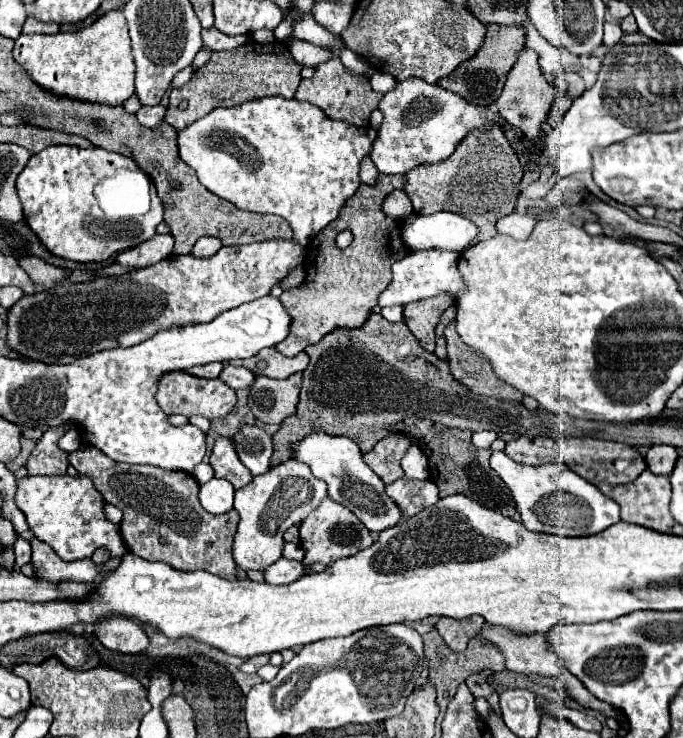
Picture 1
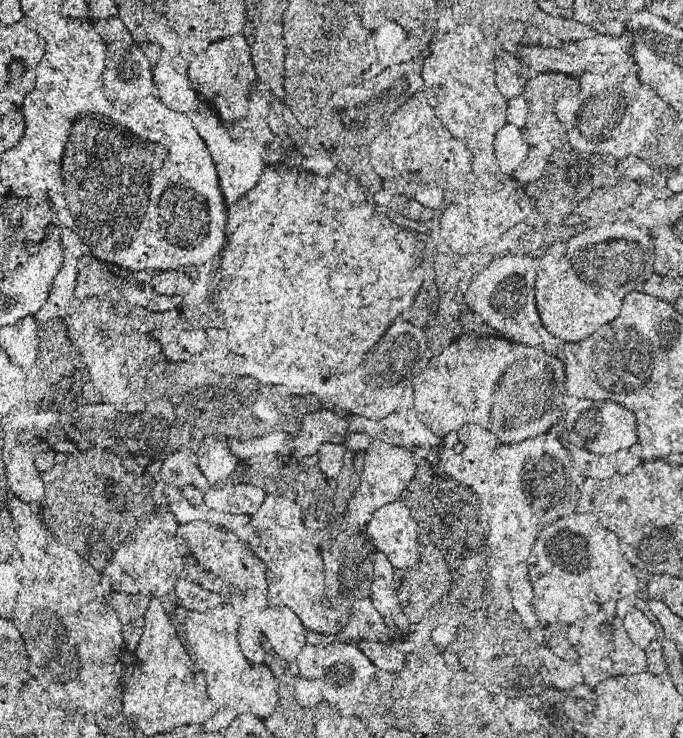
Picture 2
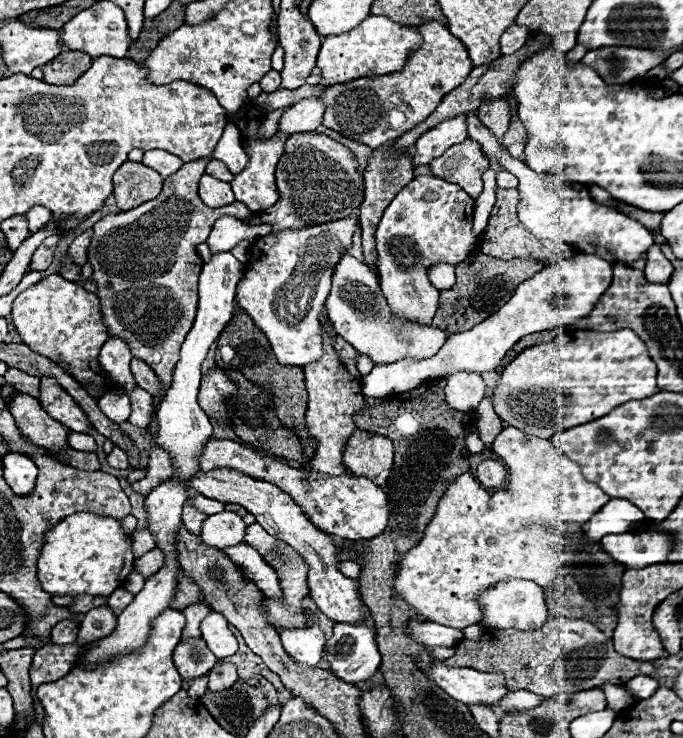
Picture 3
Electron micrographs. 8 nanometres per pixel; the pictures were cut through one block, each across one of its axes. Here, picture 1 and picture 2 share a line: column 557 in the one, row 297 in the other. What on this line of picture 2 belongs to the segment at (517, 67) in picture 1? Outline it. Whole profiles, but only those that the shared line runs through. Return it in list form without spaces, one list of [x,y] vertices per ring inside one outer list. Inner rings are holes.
[[[90,296],[72,314],[64,318],[68,338],[86,358],[90,378],[94,386],[104,394],[104,402],[124,402],[130,398],[128,380],[146,362],[160,356],[160,344],[150,336],[154,328],[174,328],[178,320],[176,310],[154,312],[144,306],[130,306],[126,314],[118,314],[108,302],[98,296]]]

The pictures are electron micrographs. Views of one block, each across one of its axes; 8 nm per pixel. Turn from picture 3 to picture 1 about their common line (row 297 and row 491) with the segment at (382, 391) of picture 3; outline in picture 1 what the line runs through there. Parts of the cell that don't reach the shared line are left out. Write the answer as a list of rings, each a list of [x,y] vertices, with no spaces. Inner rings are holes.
[[[492,452],[490,466],[510,488],[522,516],[522,524],[532,532],[548,532],[558,536],[590,536],[606,530],[620,520],[620,506],[616,506],[612,498],[600,494],[594,484],[580,478],[564,464],[524,466],[510,460],[504,452]]]

